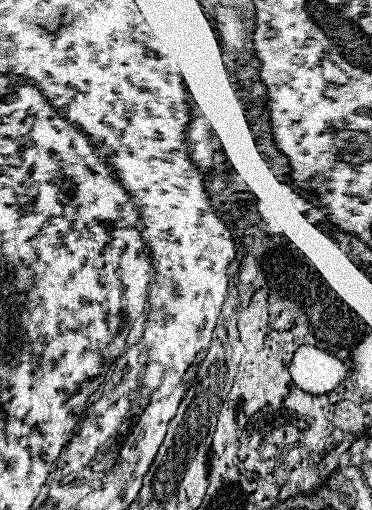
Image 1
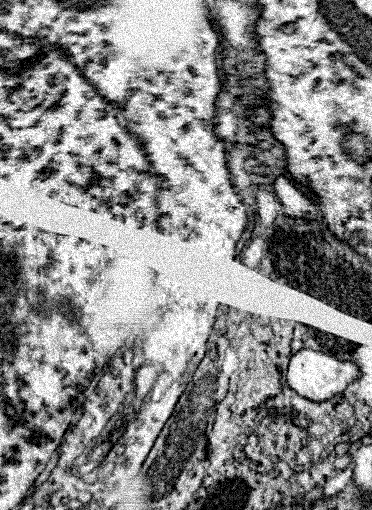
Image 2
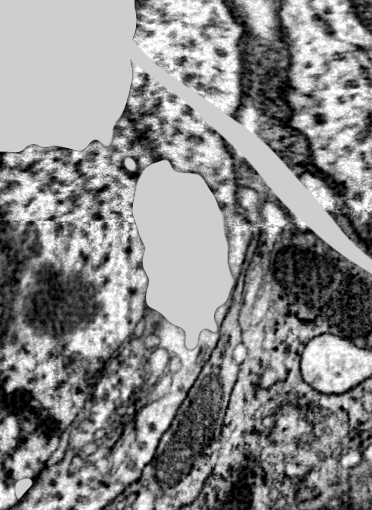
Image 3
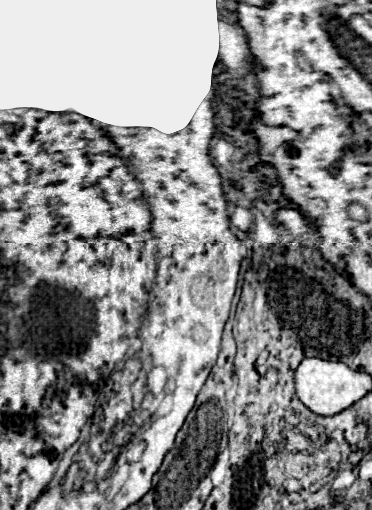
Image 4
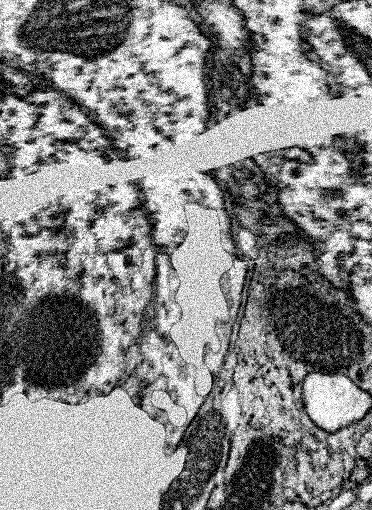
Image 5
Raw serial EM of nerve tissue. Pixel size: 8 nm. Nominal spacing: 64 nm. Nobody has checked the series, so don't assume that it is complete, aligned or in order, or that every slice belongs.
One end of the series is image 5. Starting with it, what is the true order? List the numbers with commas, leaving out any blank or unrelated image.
5, 4, 3, 2, 1

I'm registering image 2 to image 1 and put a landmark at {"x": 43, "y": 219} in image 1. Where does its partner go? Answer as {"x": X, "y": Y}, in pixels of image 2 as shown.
{"x": 61, "y": 185}

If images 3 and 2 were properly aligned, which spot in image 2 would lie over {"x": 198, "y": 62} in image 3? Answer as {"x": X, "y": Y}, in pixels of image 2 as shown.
{"x": 174, "y": 67}

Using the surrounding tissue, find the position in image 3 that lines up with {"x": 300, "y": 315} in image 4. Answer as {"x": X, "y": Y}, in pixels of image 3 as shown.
{"x": 310, "y": 294}

